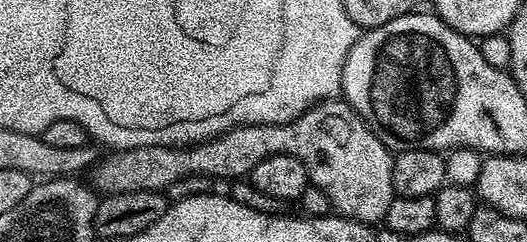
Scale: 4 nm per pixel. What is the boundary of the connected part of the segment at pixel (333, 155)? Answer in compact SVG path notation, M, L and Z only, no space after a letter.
M330 99L328 101L318 101L309 106L305 112L301 113L295 119L284 121L281 125L238 125L235 129L229 129L225 133L218 133L215 137L210 137L208 141L198 141L188 147L174 147L171 145L138 145L136 147L126 148L124 151L117 151L110 161L105 162L101 170L100 167L96 170L97 177L101 180L101 185L105 188L106 194L111 193L126 193L127 191L151 191L156 189L158 191L169 191L172 185L177 185L180 181L185 181L188 177L237 177L233 179L248 178L249 173L255 167L255 163L263 163L263 159L268 157L275 157L279 155L294 157L305 169L305 175L308 184L319 187L319 191L323 191L323 195L329 200L330 206L340 216L349 217L352 221L364 221L366 223L381 223L384 222L387 215L387 207L391 207L393 198L395 196L393 191L393 184L391 183L391 171L393 170L394 154L375 134L366 127L360 115L358 115L349 102L344 99Z

